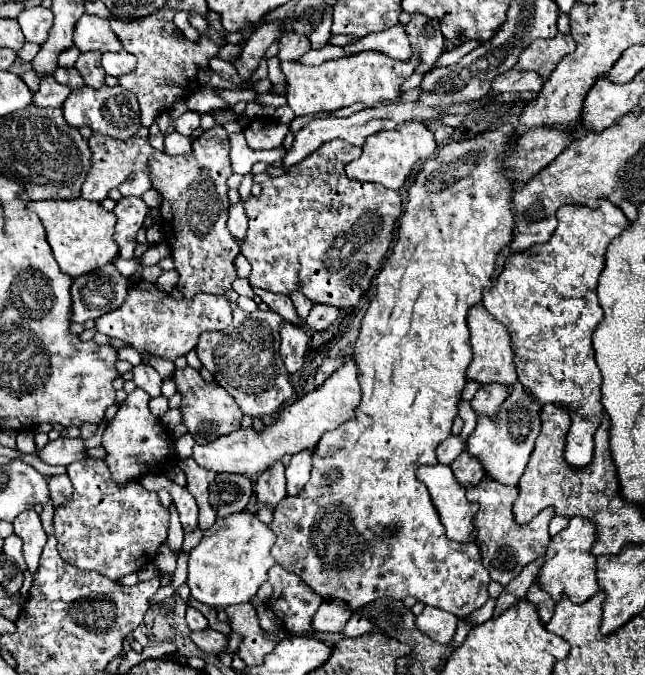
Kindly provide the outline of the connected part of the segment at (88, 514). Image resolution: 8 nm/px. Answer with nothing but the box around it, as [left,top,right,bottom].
[54,460,170,580]

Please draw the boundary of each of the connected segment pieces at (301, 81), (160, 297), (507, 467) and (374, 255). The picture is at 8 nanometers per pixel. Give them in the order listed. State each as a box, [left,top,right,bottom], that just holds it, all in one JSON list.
[[282,50,418,116],[96,280,232,360],[466,382,540,486],[242,140,402,308]]

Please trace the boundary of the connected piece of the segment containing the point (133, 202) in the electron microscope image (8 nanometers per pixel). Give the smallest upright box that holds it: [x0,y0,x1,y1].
[114,198,148,259]

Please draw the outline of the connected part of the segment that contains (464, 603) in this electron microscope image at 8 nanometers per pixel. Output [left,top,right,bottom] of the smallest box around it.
[270,130,514,618]

